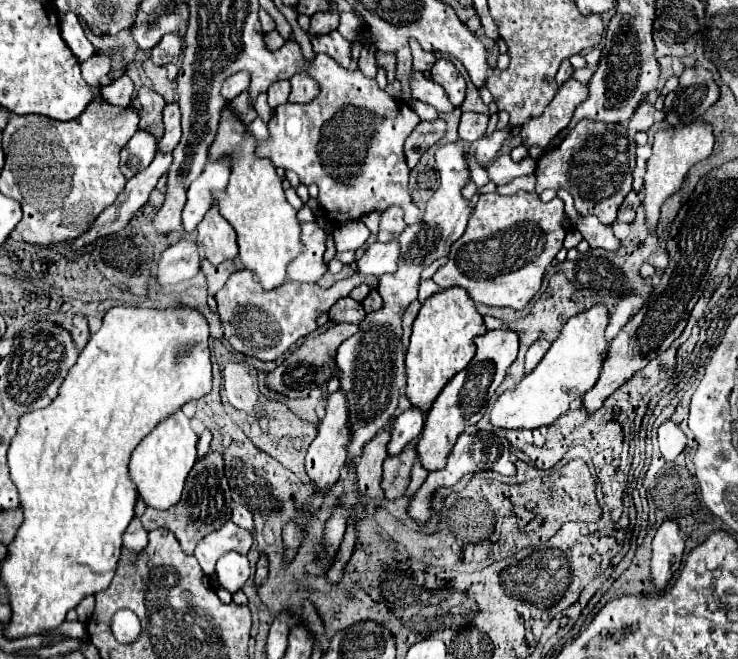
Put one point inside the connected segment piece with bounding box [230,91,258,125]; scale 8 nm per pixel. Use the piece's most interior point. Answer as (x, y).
(241, 105)

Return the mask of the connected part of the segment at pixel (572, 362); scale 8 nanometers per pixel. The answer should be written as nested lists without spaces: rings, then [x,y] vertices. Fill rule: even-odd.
[[[602,303],[570,317],[538,367],[524,377],[526,381],[496,399],[492,407],[492,425],[504,429],[538,429],[542,425],[552,425],[564,415],[570,409],[570,403],[584,395],[600,377],[600,369],[608,355],[608,343],[604,337],[606,327],[608,309]]]

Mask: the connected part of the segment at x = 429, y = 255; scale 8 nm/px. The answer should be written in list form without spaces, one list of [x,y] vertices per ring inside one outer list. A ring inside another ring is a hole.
[[[508,129],[494,131],[490,137],[482,137],[474,143],[458,141],[452,145],[444,145],[436,149],[436,165],[440,167],[440,189],[434,193],[434,197],[428,201],[424,219],[416,225],[410,225],[400,235],[400,257],[398,257],[398,269],[396,273],[380,277],[378,293],[382,297],[382,309],[368,313],[364,321],[358,325],[358,333],[342,341],[336,355],[336,365],[340,369],[340,391],[344,391],[348,401],[348,421],[350,421],[350,441],[346,445],[348,453],[348,467],[356,463],[356,459],[362,455],[364,445],[374,439],[380,431],[390,427],[390,419],[396,417],[400,397],[404,391],[404,349],[402,349],[402,315],[406,307],[418,297],[418,283],[420,273],[424,267],[428,267],[432,261],[444,257],[450,251],[450,245],[464,233],[468,219],[470,219],[470,205],[462,197],[460,189],[470,179],[468,163],[464,159],[464,151],[476,155],[478,163],[488,163],[496,157],[498,149],[502,147],[504,139],[508,137]]]

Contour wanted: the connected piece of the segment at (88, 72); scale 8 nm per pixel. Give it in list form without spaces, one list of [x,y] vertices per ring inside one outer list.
[[[96,53],[96,55],[92,55],[88,61],[80,63],[84,81],[86,81],[88,85],[92,85],[94,89],[100,89],[98,79],[104,77],[104,75],[108,75],[108,71],[110,71],[110,61],[112,61],[110,55],[106,55],[106,53]]]

